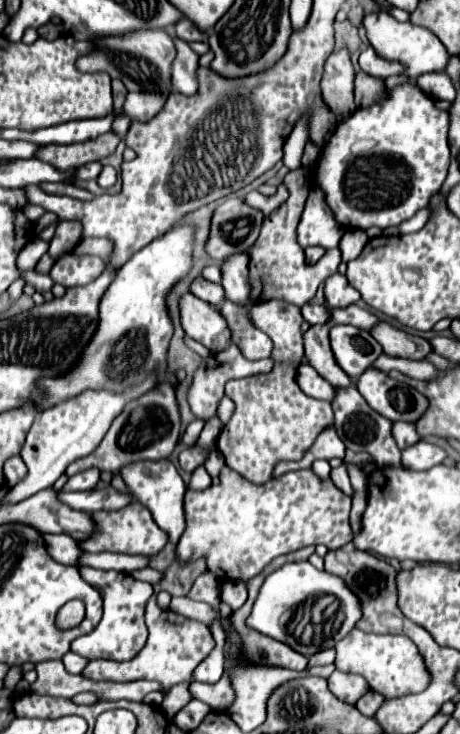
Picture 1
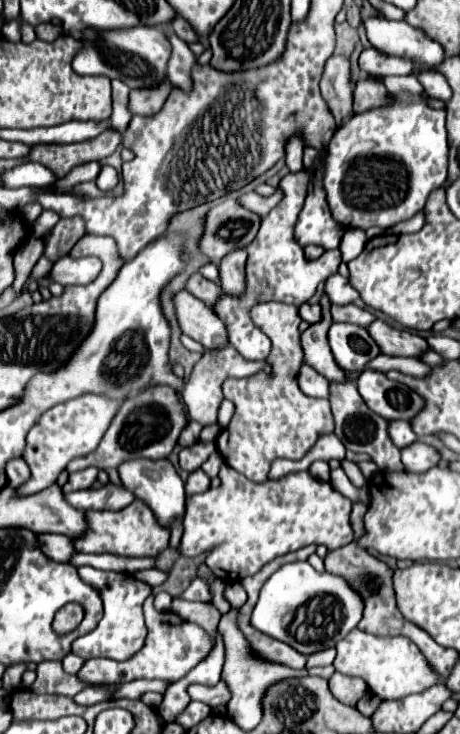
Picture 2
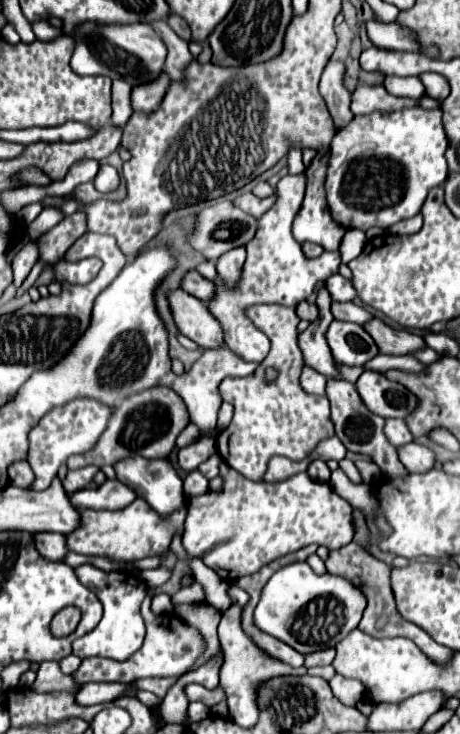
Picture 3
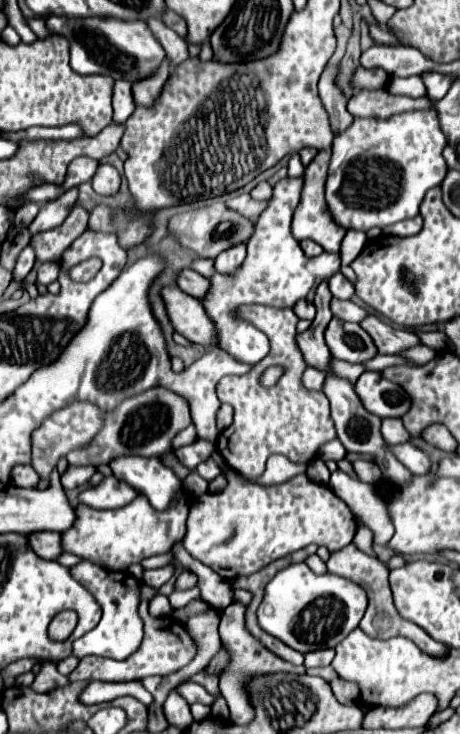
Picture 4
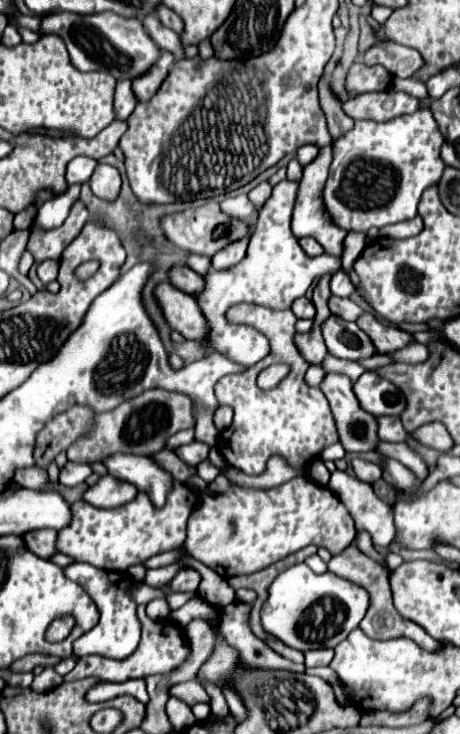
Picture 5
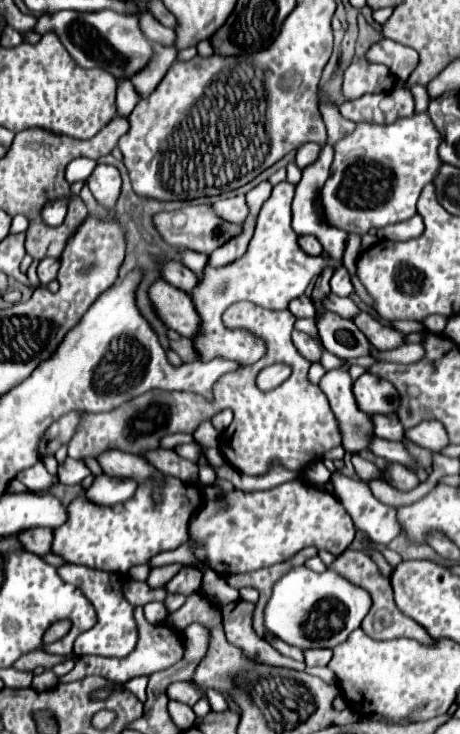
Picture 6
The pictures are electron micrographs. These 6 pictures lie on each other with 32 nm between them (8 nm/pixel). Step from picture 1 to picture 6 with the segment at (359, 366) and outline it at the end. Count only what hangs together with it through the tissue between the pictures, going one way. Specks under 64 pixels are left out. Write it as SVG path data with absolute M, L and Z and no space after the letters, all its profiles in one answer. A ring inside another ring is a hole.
M326 312L324 316L316 318L316 326L320 332L322 344L330 354L334 354L342 360L370 356L372 344L356 328L356 324L352 320L344 320L342 316Z

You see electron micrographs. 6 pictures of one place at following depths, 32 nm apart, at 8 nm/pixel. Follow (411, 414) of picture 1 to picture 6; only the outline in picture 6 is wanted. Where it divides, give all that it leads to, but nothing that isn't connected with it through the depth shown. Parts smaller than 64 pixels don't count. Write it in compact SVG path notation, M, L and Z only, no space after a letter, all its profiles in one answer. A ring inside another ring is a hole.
M364 372L354 382L352 390L356 396L356 404L368 414L394 414L394 412L398 412L400 398L396 394L396 388L388 380L382 380L372 372Z

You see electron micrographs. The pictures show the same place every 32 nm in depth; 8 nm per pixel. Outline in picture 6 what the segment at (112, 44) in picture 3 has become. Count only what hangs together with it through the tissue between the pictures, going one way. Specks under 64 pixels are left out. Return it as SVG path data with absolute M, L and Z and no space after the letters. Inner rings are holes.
M112 10L82 14L82 12L54 12L50 18L38 18L38 24L34 28L38 34L54 32L70 52L70 56L80 64L80 68L102 68L110 72L114 78L132 78L132 74L144 70L146 64L150 64L154 56L154 48L144 36L140 22L136 16L124 16L116 14Z

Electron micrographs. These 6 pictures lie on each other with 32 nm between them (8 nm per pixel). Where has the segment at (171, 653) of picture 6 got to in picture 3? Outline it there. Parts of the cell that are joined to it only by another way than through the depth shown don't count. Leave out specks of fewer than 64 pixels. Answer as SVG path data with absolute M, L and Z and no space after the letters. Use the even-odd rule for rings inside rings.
M146 596L142 602L142 616L146 622L146 638L144 646L128 660L116 662L110 658L86 658L82 666L72 674L80 684L88 682L120 682L128 684L138 678L180 678L186 674L196 660L206 650L206 640L200 630L192 628L176 614L154 614L152 612L152 596Z

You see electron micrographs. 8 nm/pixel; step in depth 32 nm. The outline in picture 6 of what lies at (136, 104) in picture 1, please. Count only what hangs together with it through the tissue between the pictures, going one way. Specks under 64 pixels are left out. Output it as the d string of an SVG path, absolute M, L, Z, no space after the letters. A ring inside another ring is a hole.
M154 44L154 48L156 48L154 60L142 72L138 72L136 76L130 78L134 88L138 90L140 98L148 98L158 88L160 80L166 76L170 64L176 58L176 48L164 48L164 46L158 46L158 44Z

